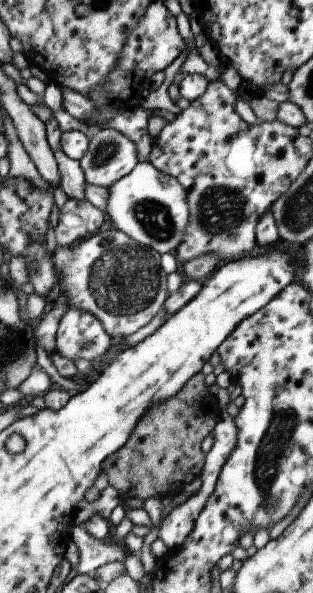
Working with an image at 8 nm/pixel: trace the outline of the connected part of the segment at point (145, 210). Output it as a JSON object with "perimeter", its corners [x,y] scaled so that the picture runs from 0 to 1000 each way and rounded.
{"perimeter":[[[438,273],[409,293],[339,320],[345,379],[511,428],[556,425],[578,410],[604,363],[588,319],[559,300],[498,287],[476,273]]]}

